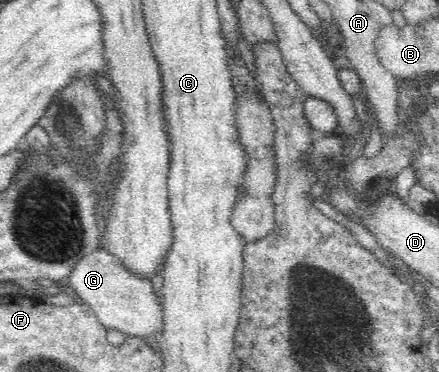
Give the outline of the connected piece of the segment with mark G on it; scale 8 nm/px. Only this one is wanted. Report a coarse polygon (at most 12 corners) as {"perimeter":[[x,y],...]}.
{"perimeter":[[105,249],[85,255],[68,291],[108,329],[159,340],[149,278]]}

